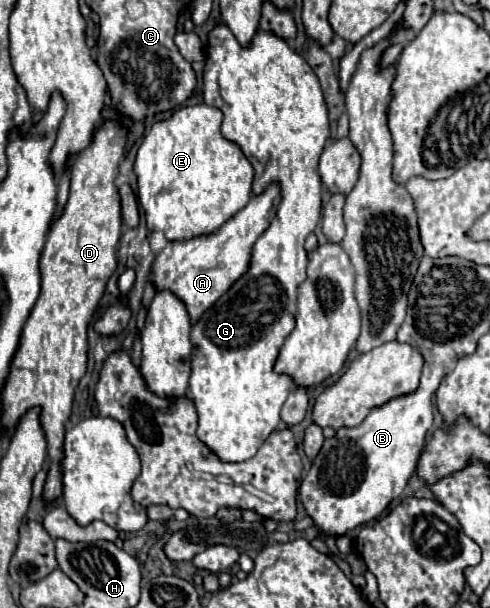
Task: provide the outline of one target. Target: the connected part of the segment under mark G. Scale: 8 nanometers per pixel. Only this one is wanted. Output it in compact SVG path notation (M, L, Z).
M219 25L209 33L207 63L203 69L203 97L205 103L223 111L221 133L225 139L237 143L249 163L255 169L253 195L261 195L269 189L271 181L281 187L281 201L275 217L263 235L255 241L251 251L251 265L247 273L233 283L233 287L209 307L203 317L191 329L191 379L189 397L195 403L199 415L197 437L227 463L241 463L251 459L265 439L277 429L281 407L293 387L291 377L273 371L279 347L295 327L297 315L297 287L307 279L307 251L305 239L317 227L321 219L321 179L317 175L317 163L325 141L329 139L327 105L319 87L319 79L313 69L299 57L285 41L263 33L255 33L251 47L241 47L233 33Z

